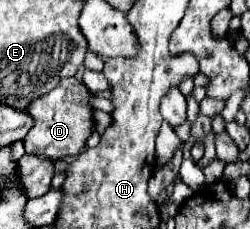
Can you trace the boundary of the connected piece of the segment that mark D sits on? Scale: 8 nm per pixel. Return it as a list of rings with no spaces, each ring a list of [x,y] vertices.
[[[65,78],[49,94],[33,100],[33,104],[29,104],[27,108],[29,116],[33,116],[33,128],[23,140],[25,152],[49,160],[77,156],[83,150],[87,136],[95,128],[91,118],[91,104],[89,104],[91,98],[93,96],[87,94],[83,82],[79,82],[77,78]]]

